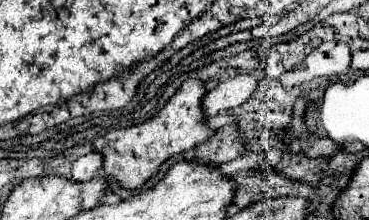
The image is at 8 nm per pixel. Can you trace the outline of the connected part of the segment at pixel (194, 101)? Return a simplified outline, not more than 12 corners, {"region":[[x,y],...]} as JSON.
{"region":[[187,79],[153,119],[93,143],[107,177],[139,189],[213,131]]}

